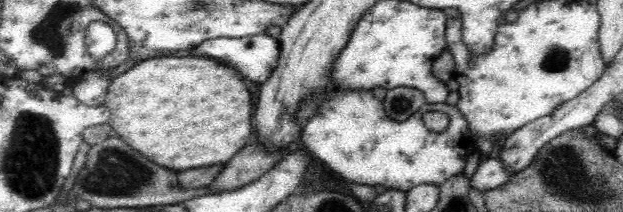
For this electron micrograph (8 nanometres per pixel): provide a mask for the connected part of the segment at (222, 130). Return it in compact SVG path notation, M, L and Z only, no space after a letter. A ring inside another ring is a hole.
M157 56L139 62L109 84L105 106L111 110L109 126L123 138L123 142L127 142L133 150L141 152L147 160L177 172L227 162L247 144L251 136L251 92L233 68L221 66L205 58Z

